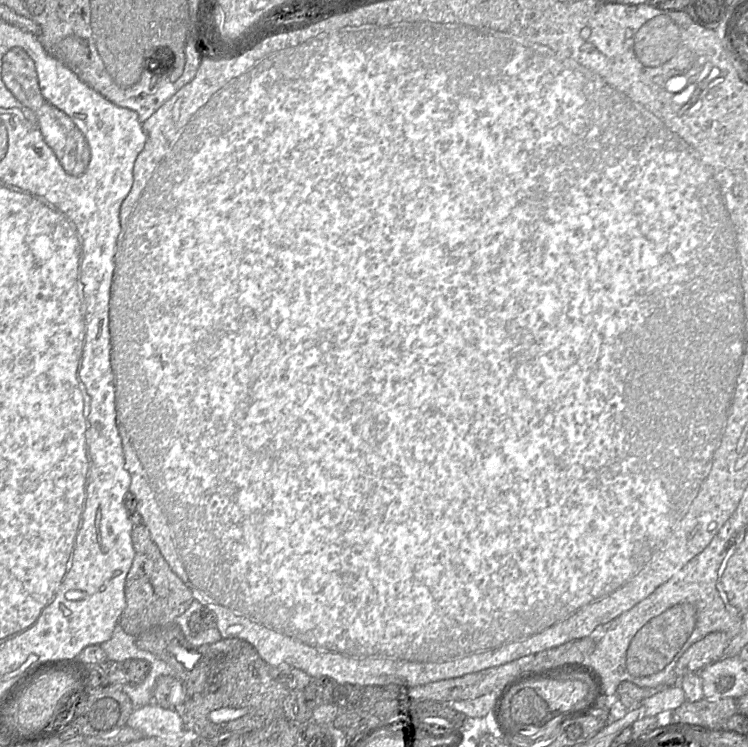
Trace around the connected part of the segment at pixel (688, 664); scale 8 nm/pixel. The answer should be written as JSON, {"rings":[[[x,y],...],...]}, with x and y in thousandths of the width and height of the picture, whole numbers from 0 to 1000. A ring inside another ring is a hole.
{"rings":[[[963,845],[951,846],[925,862],[908,881],[901,894],[904,906],[933,901],[945,890],[967,880],[976,861],[975,851]]]}

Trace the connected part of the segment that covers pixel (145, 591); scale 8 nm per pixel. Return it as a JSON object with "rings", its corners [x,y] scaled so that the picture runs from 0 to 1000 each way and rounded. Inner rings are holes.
{"rings":[[[191,701],[178,705],[176,727],[180,736],[176,758],[167,778],[167,814],[160,825],[158,837],[176,851],[183,851],[205,839],[234,835],[234,830],[246,821],[259,803],[255,790],[230,764],[210,730],[205,726],[199,710]]]}

